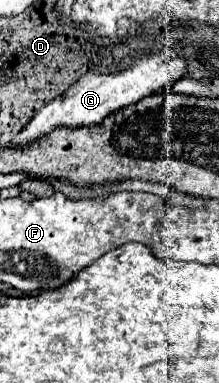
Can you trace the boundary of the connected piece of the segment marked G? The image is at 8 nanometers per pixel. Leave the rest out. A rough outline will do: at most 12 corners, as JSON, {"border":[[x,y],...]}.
{"border":[[173,49],[129,69],[83,75],[27,125],[35,139],[87,127],[171,87],[185,73]]}

